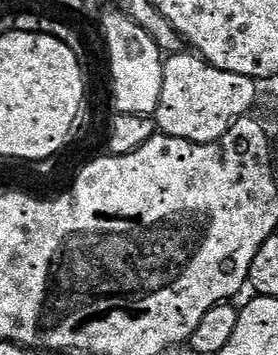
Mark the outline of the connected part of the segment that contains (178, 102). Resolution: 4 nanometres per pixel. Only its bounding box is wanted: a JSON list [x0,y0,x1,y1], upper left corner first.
[153,54,260,144]

